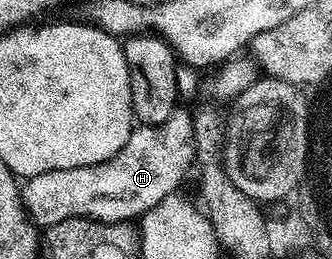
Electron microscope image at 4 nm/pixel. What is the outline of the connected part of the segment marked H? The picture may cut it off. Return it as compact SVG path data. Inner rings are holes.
M174 108L162 124L135 127L124 146L110 160L102 160L92 166L54 168L29 177L21 191L34 224L47 228L74 217L102 224L127 223L177 193L196 162L196 120L184 108Z

